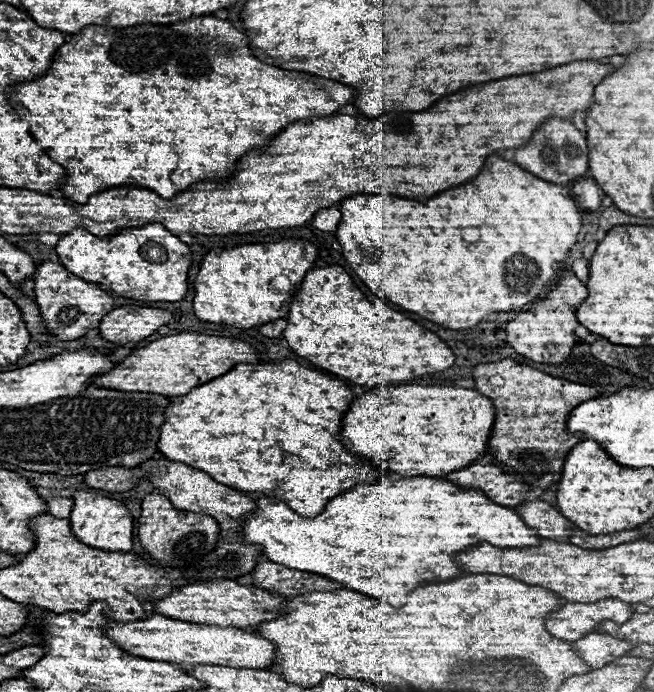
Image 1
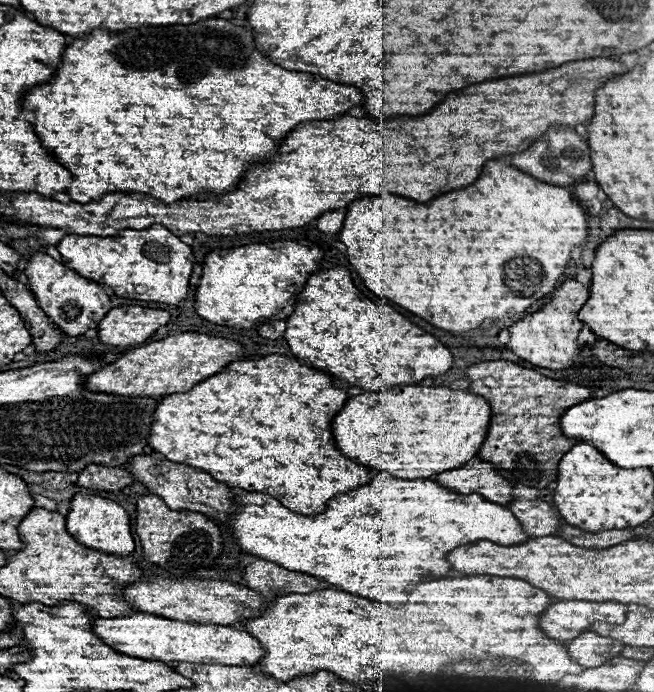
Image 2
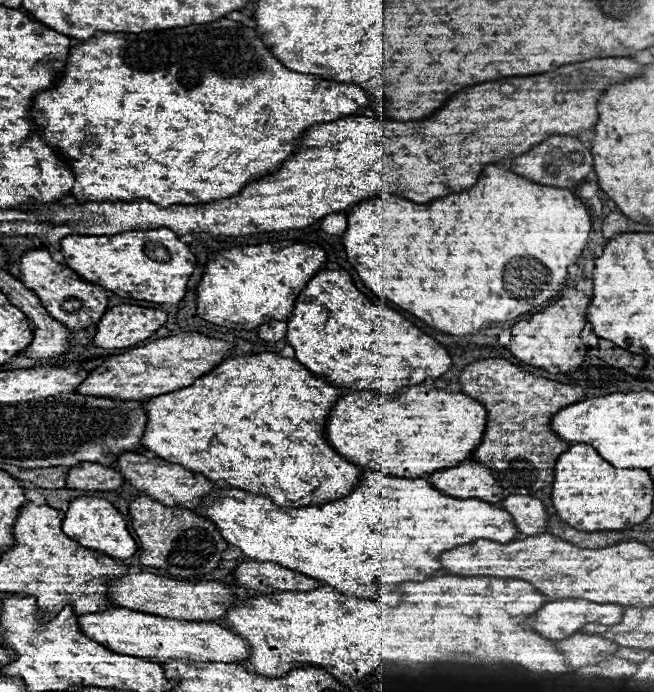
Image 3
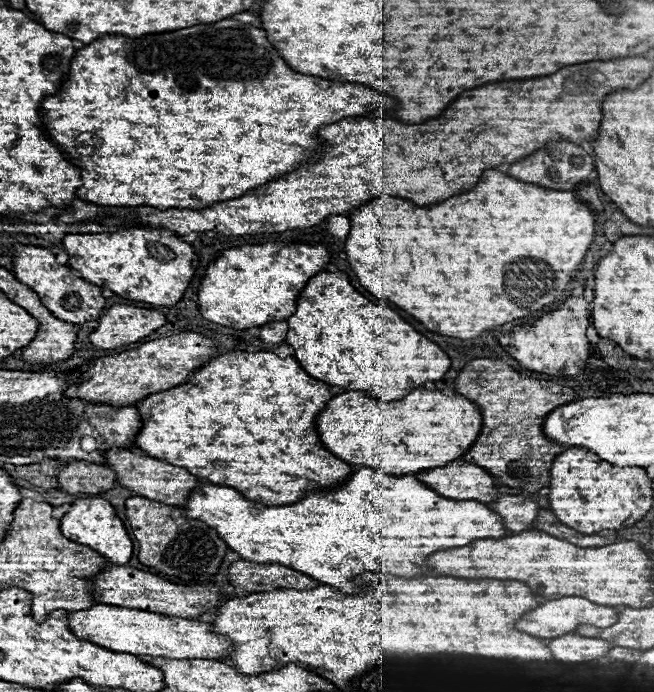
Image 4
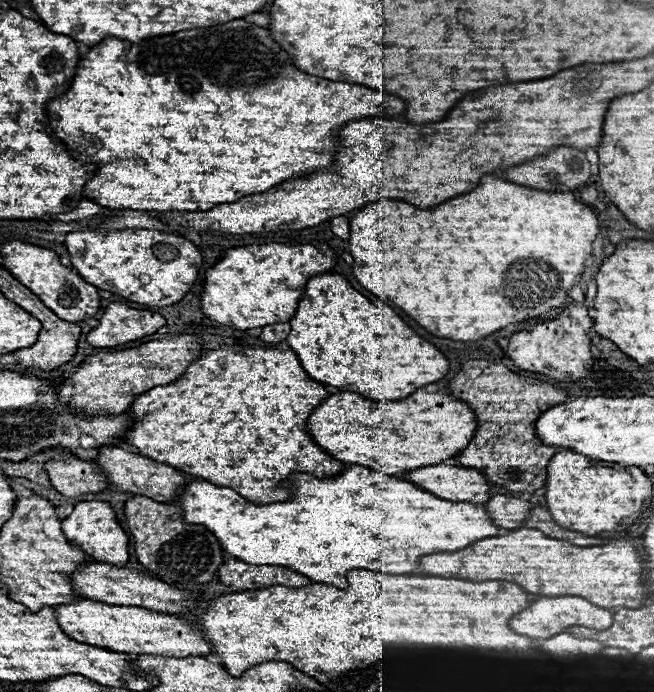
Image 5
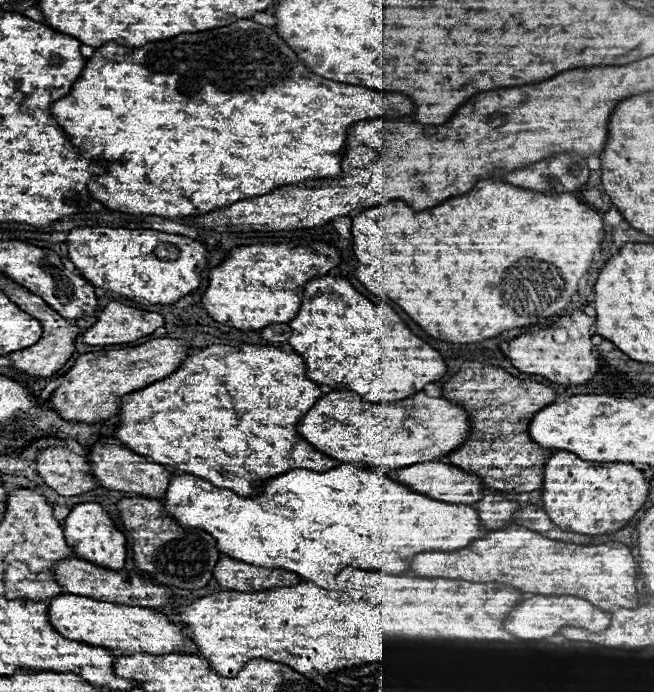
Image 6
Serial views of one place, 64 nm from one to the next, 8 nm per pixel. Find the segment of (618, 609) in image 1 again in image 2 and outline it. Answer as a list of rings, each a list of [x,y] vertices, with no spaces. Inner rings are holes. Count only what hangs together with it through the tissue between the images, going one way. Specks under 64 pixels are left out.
[[[562,600],[550,604],[540,616],[540,630],[548,638],[568,642],[574,636],[586,632],[594,622],[622,624],[628,606],[620,602],[584,602],[584,600]]]

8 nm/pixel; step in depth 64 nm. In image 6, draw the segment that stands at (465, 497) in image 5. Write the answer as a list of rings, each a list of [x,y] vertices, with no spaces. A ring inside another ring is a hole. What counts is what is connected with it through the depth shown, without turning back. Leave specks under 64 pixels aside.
[[[426,462],[426,464],[414,464],[408,468],[400,468],[400,470],[392,470],[386,474],[390,480],[402,482],[404,486],[412,488],[414,492],[426,494],[434,500],[440,502],[450,502],[450,504],[476,504],[480,500],[482,494],[482,482],[478,476],[468,474],[456,466],[450,464],[442,464],[442,462]]]

